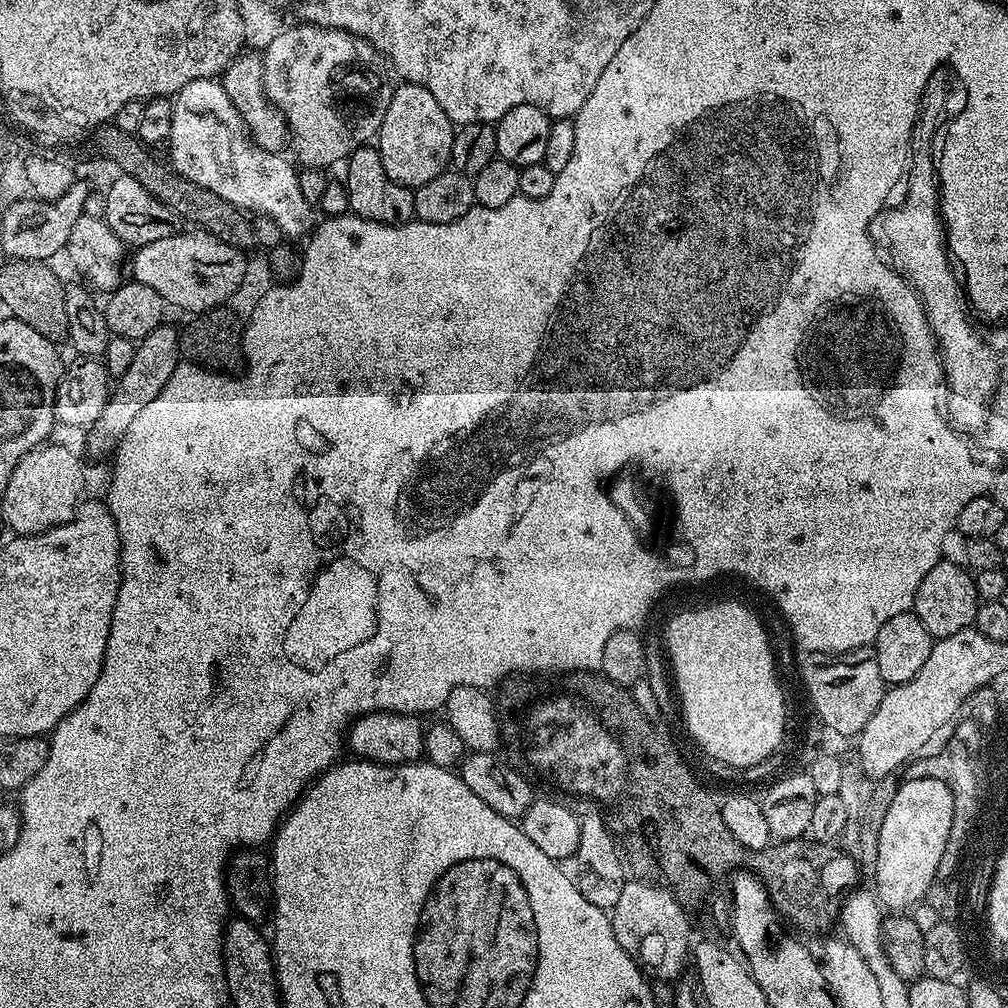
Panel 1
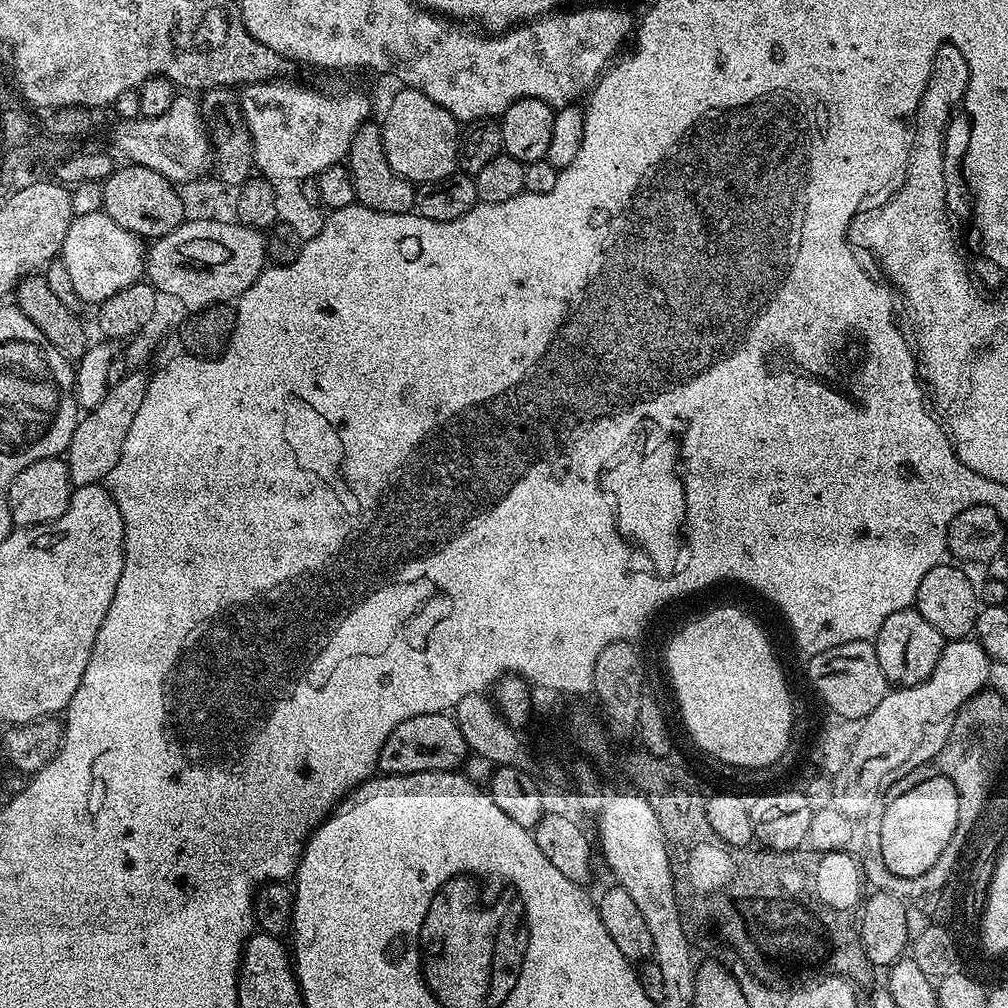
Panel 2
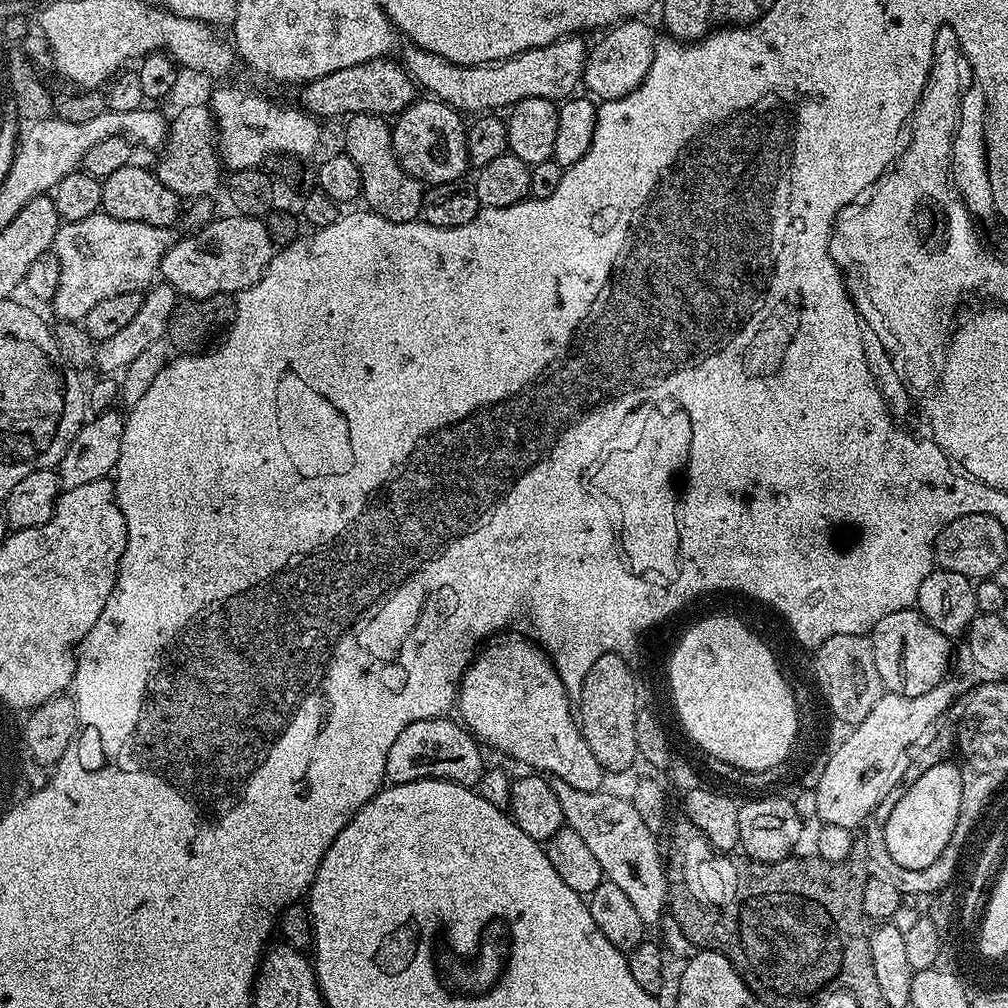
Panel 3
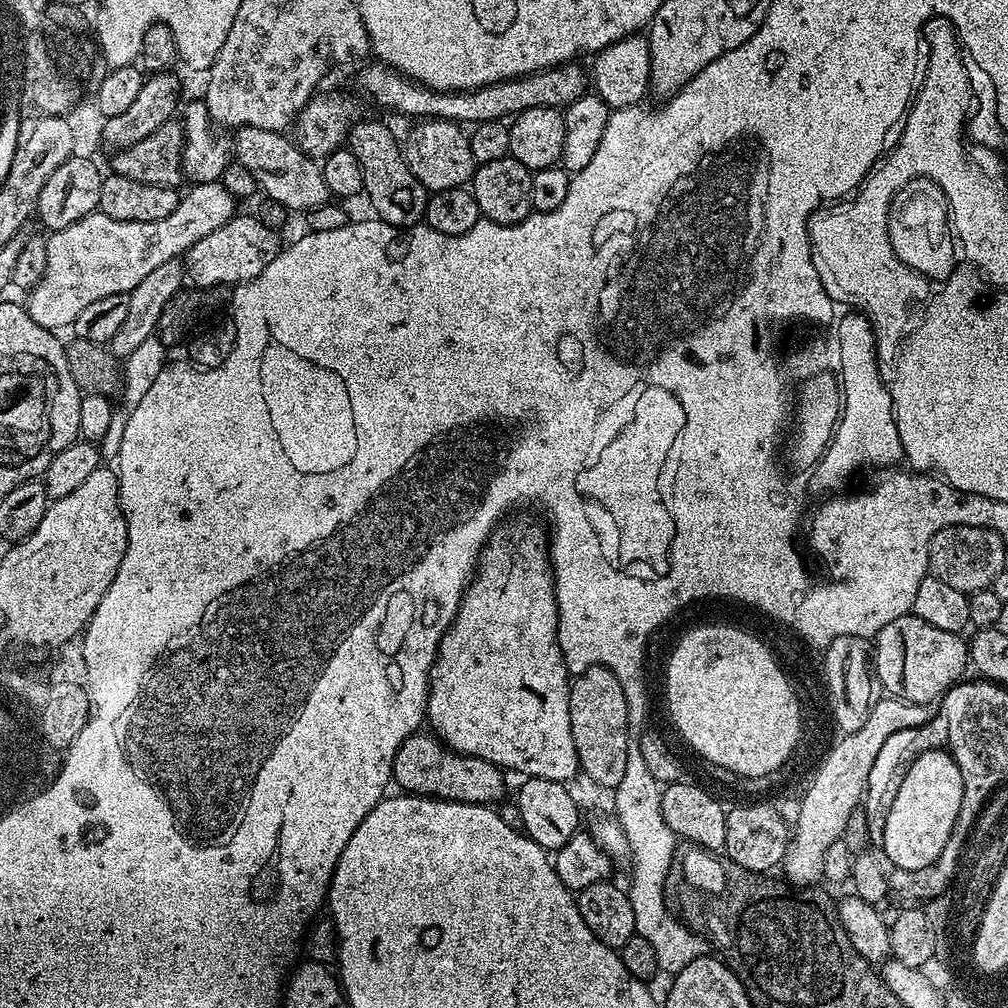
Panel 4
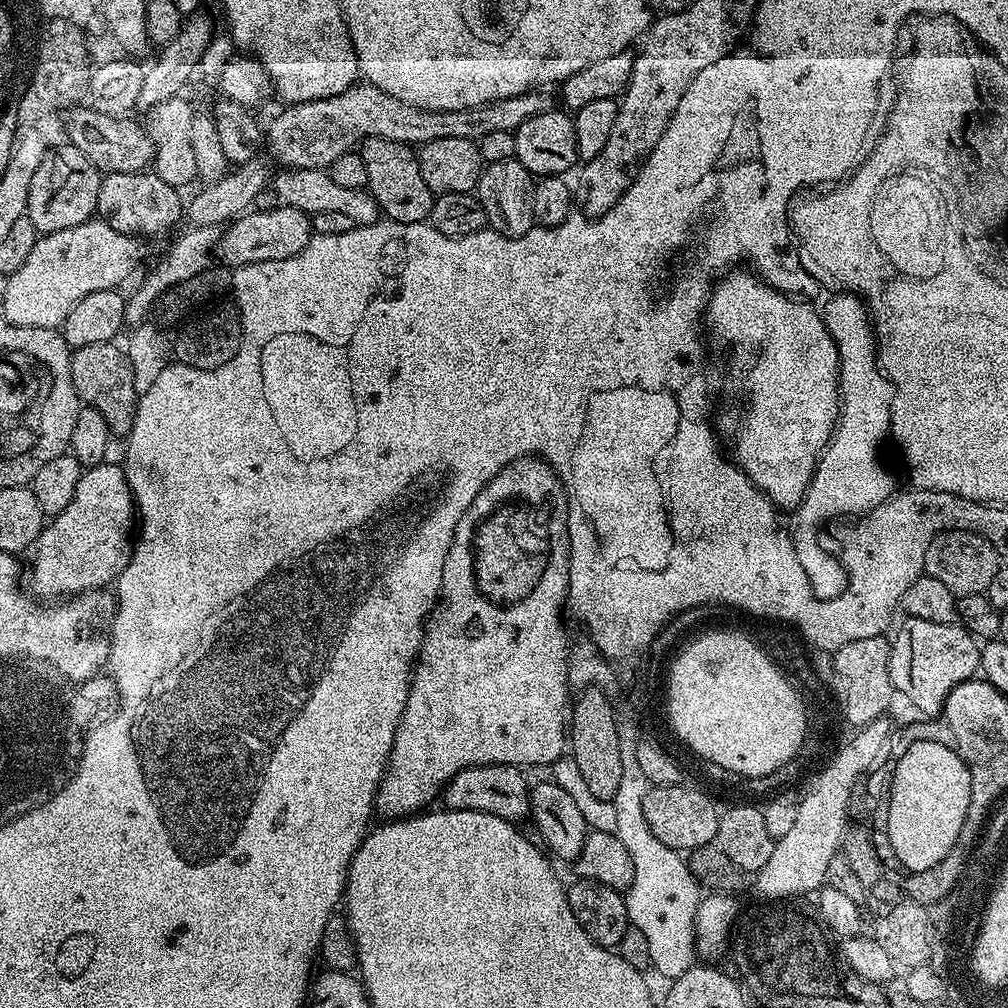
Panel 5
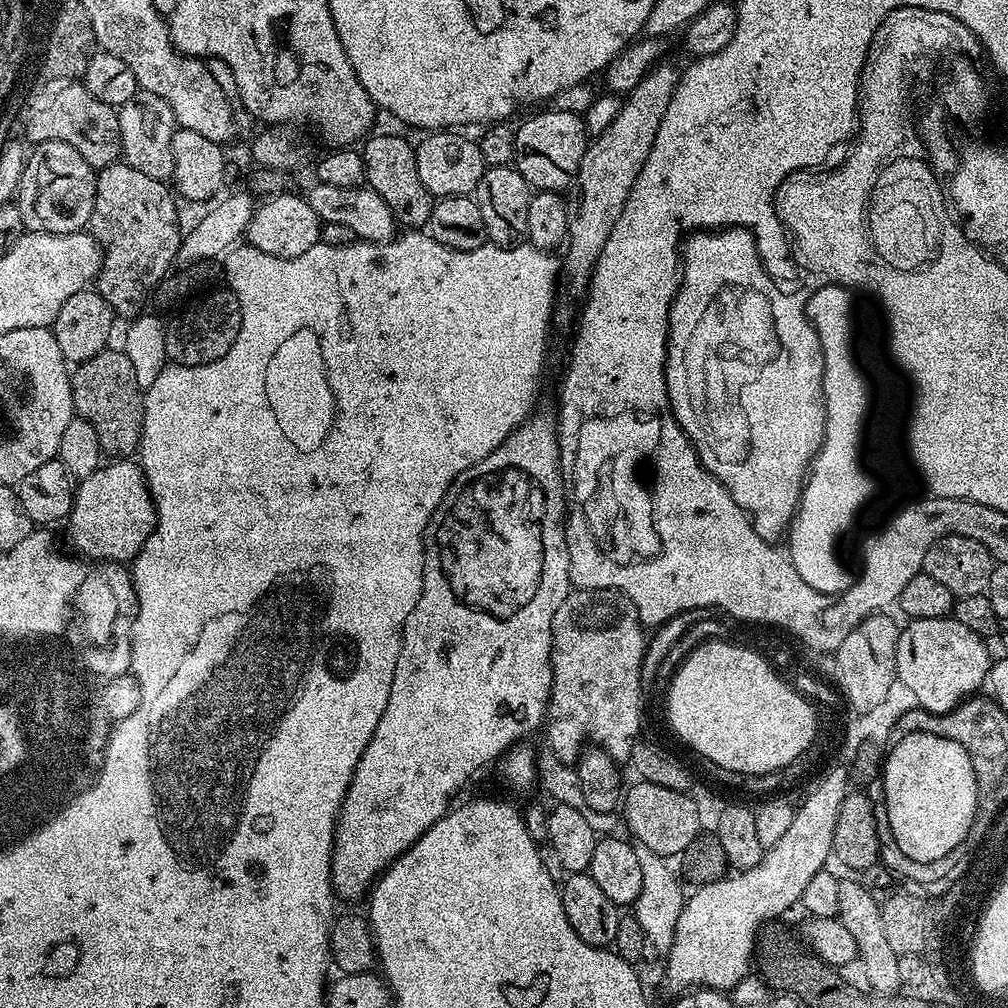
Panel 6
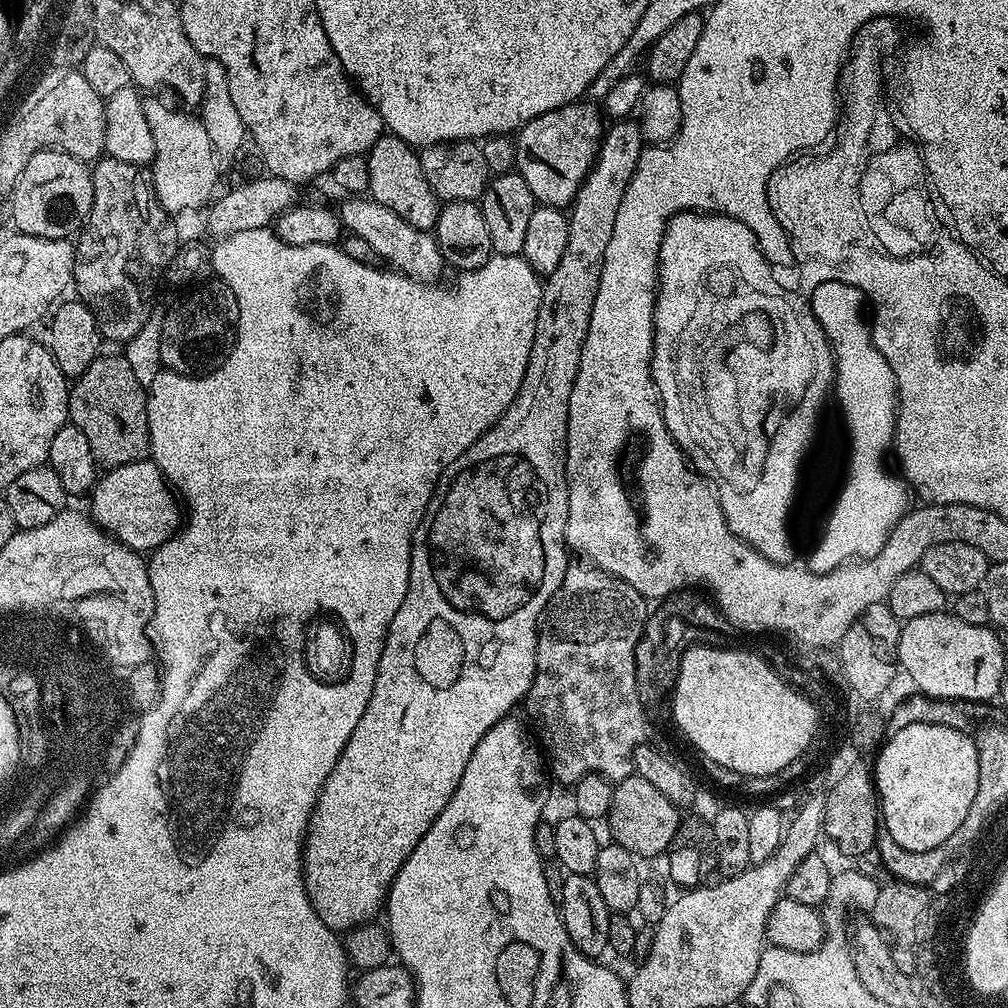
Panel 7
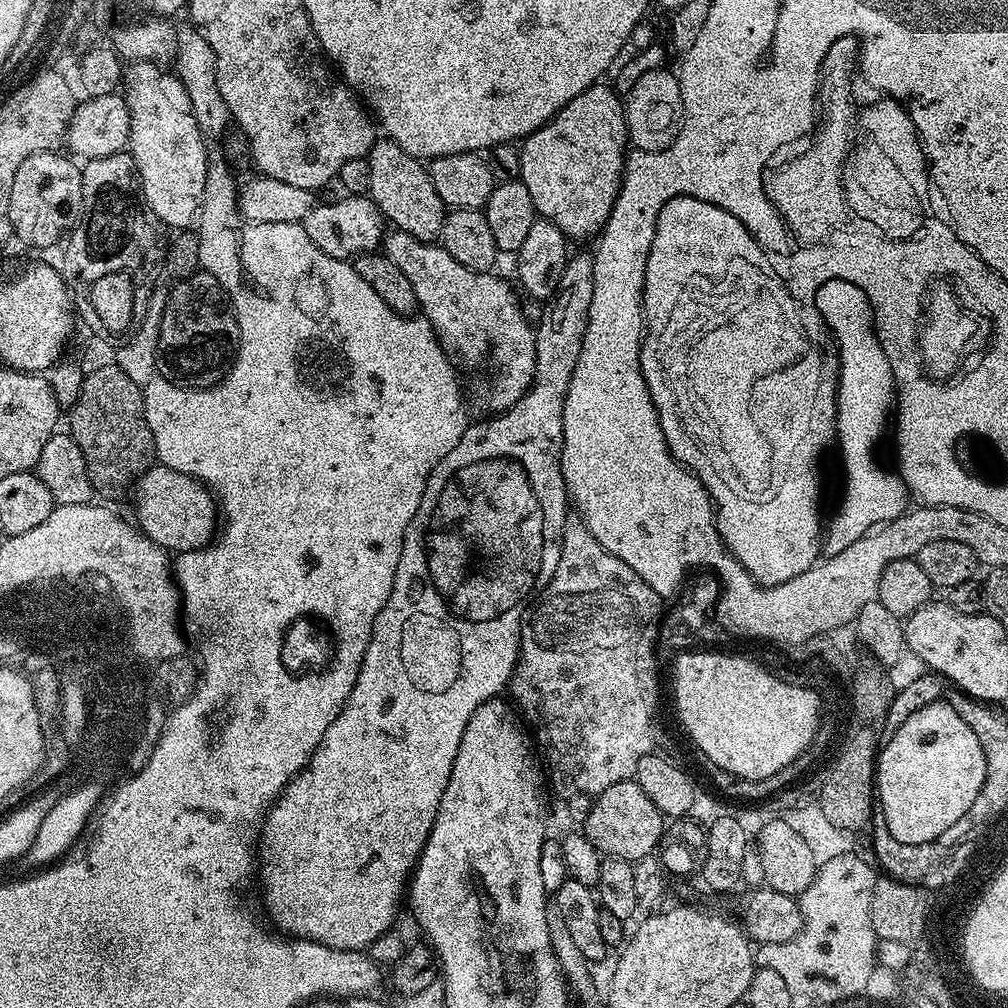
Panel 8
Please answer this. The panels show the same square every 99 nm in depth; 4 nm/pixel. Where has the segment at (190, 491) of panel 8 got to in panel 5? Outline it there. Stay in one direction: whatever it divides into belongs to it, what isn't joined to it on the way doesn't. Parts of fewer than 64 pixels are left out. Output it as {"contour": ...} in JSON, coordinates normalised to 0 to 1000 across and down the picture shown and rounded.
{"contour":[[[94,460],[80,467],[77,486],[73,486],[69,502],[45,519],[31,545],[32,568],[26,571],[31,590],[44,597],[56,597],[61,593],[95,587],[106,579],[108,582],[132,556],[136,516],[135,498],[120,461]]]}

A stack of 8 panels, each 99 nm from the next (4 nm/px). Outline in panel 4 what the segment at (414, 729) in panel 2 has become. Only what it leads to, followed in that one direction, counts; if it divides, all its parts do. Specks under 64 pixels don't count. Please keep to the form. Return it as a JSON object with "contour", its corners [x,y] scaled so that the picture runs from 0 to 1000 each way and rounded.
{"contour":[[[423,726],[409,727],[401,734],[399,740],[395,740],[395,748],[391,748],[391,760],[389,761],[389,773],[392,781],[405,788],[423,789],[436,794],[452,795],[455,798],[478,798],[486,800],[495,797],[501,789],[501,767],[485,754],[473,750],[462,750],[451,746],[440,738],[436,731]]]}

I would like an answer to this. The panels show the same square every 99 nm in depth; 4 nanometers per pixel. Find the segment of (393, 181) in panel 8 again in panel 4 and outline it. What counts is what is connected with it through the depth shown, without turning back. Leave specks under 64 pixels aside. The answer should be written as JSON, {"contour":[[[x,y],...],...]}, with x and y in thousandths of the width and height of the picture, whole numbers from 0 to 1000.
{"contour":[[[361,119],[350,122],[343,140],[343,145],[355,157],[359,165],[361,190],[369,201],[369,206],[376,217],[393,226],[408,226],[421,218],[421,209],[427,193],[424,187],[407,173],[407,165],[403,165],[398,140],[375,119]]]}

